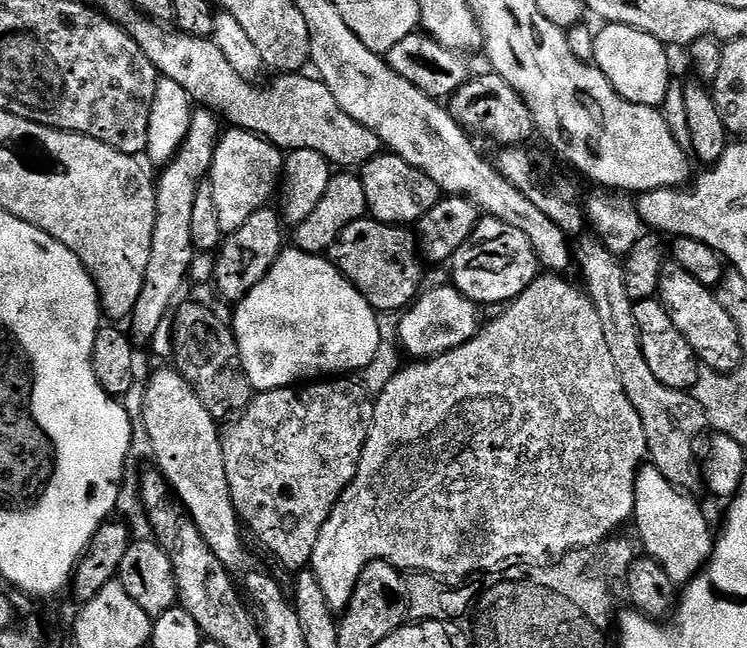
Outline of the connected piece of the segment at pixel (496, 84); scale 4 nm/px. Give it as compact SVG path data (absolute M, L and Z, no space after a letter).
M491 70L485 73L485 76L473 75L457 92L452 93L446 104L448 113L464 127L465 132L477 137L489 136L496 146L527 145L527 140L536 136L534 114L530 114L530 106L526 106L518 90L514 90L506 78Z

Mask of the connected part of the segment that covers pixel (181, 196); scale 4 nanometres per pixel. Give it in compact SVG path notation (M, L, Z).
M200 106L193 111L186 138L176 152L175 158L159 169L160 177L155 177L156 217L154 218L154 242L150 242L150 262L146 266L146 282L142 282L142 294L130 317L130 338L135 347L149 345L156 334L162 318L169 315L172 305L177 303L176 295L180 287L190 280L192 259L197 250L190 238L190 221L194 211L194 198L198 186L209 179L214 162L216 147L222 135L221 117L215 112Z

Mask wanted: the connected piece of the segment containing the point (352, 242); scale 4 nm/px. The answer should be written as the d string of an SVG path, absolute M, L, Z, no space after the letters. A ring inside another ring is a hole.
M371 218L350 222L330 245L326 256L377 313L403 313L422 291L420 283L424 280L425 265L418 251L418 241L407 227L383 224Z

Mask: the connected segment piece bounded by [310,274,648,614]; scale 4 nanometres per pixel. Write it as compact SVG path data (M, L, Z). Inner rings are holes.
M560 274L537 275L535 282L511 301L497 320L489 324L487 321L474 338L441 356L412 362L409 368L390 377L380 397L375 397L372 429L366 438L356 476L332 508L330 518L326 518L312 551L310 570L318 578L318 586L322 586L322 594L326 594L326 602L333 612L340 614L347 609L352 592L360 582L360 571L375 560L384 560L408 574L468 578L499 569L512 559L548 562L568 552L587 550L591 544L596 546L607 540L617 530L623 529L620 527L627 520L629 523L633 519L636 474L648 460L646 430L642 430L642 418L638 418L638 410L630 406L630 398L626 398L626 390L622 390L622 382L618 382L618 370L614 370L598 310L594 310L587 292L577 285L576 289L564 279L568 278Z

